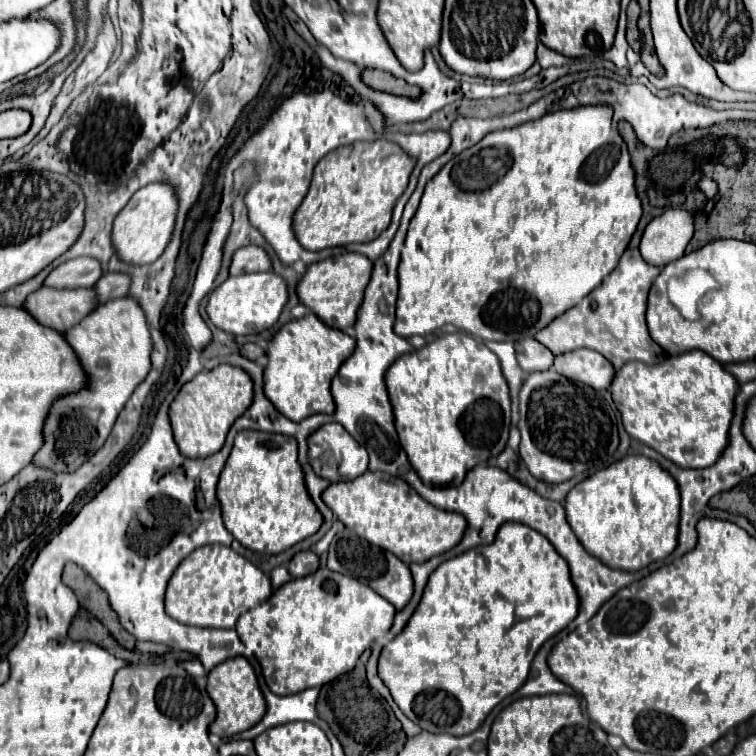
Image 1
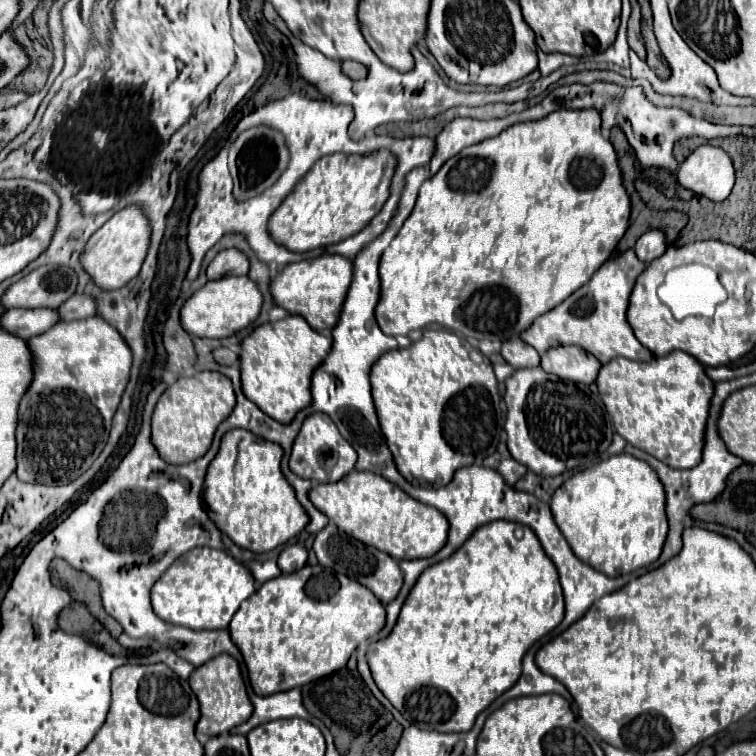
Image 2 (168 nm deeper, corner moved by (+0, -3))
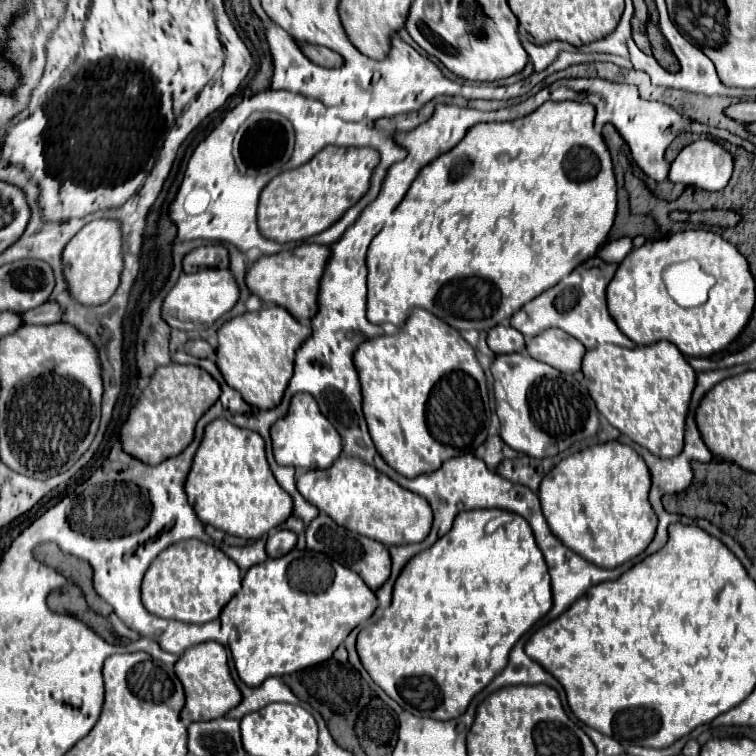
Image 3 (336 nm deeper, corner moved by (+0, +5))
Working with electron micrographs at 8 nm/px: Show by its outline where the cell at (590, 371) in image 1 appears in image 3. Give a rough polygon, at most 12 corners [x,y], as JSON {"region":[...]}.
{"region":[[562,329],[528,341],[528,353],[560,371],[582,369],[586,347]]}

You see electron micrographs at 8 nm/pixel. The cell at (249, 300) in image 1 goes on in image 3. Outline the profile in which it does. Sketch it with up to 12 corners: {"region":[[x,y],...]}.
{"region":[[230,269],[182,273],[162,317],[210,327],[240,299]]}

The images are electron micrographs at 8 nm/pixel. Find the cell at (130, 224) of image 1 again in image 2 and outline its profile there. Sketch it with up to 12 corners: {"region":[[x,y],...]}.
{"region":[[142,209],[114,213],[84,245],[82,269],[106,291],[144,263]]}

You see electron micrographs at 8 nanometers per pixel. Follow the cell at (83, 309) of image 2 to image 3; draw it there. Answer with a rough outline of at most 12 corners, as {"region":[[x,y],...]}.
{"region":[[56,301],[22,315],[24,323],[50,325],[64,315]]}

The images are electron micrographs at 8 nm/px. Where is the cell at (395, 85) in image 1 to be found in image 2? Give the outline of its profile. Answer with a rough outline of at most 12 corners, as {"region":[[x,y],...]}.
{"region":[[342,61],[340,69],[350,79],[362,79],[366,67],[354,61]]}

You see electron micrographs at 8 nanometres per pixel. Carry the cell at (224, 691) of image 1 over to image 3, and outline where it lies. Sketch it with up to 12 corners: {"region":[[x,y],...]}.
{"region":[[224,645],[190,647],[174,667],[182,721],[224,717],[242,701]]}

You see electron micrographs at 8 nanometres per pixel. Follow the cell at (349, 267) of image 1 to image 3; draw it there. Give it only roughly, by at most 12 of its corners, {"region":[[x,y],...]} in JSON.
{"region":[[330,247],[264,255],[246,283],[310,325]]}

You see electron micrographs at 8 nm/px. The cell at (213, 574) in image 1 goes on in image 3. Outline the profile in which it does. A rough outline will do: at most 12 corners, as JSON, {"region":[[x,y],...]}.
{"region":[[170,545],[142,581],[158,617],[208,623],[240,587],[224,551]]}

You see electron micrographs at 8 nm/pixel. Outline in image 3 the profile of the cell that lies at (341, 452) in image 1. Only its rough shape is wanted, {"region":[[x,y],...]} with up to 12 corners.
{"region":[[312,395],[272,427],[280,465],[328,469],[342,437]]}

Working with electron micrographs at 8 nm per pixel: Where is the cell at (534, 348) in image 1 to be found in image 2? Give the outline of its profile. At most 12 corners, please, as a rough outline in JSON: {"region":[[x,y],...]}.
{"region":[[522,339],[502,343],[500,355],[514,369],[538,367],[540,355]]}

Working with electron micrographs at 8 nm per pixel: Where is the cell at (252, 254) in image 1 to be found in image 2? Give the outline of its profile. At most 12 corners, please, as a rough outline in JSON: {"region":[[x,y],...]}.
{"region":[[238,249],[220,251],[206,267],[208,279],[246,275]]}

